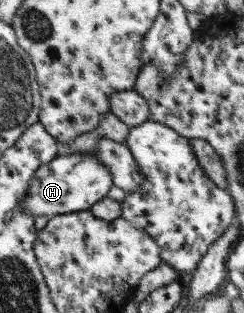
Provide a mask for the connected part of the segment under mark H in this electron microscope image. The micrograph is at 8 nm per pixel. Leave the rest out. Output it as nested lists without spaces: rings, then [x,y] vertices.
[[[92,152],[69,153],[55,156],[46,164],[40,165],[27,184],[25,199],[21,201],[23,210],[31,217],[38,215],[61,215],[89,210],[91,205],[98,203],[107,190],[113,186],[110,173]]]

